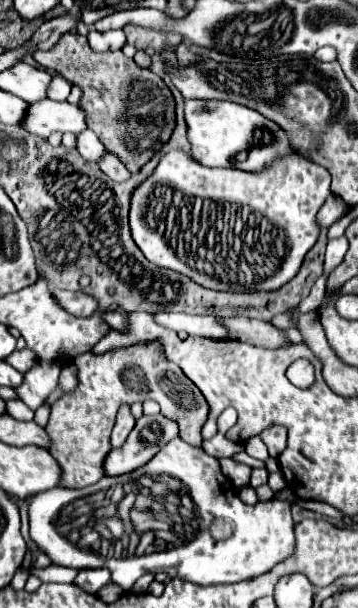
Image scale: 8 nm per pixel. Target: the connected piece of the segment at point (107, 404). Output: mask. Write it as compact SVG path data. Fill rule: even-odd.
M157 340L115 348L103 354L85 352L77 356L73 364L77 366L77 388L51 406L51 418L45 428L51 438L49 452L63 470L61 486L85 488L105 476L105 456L113 448L111 430L115 414L125 402L157 400L161 414L179 424L179 438L193 446L201 446L201 426L207 420L205 398L177 364L165 360L165 352L161 352Z

